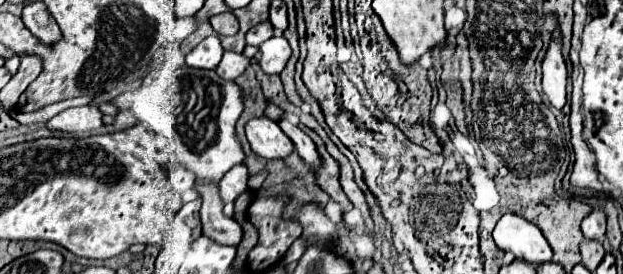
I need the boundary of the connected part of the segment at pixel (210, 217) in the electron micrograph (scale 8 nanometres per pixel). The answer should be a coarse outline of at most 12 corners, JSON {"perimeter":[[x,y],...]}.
{"perimeter":[[201,180],[195,190],[203,234],[219,244],[237,246],[243,230],[223,214],[219,186]]}

